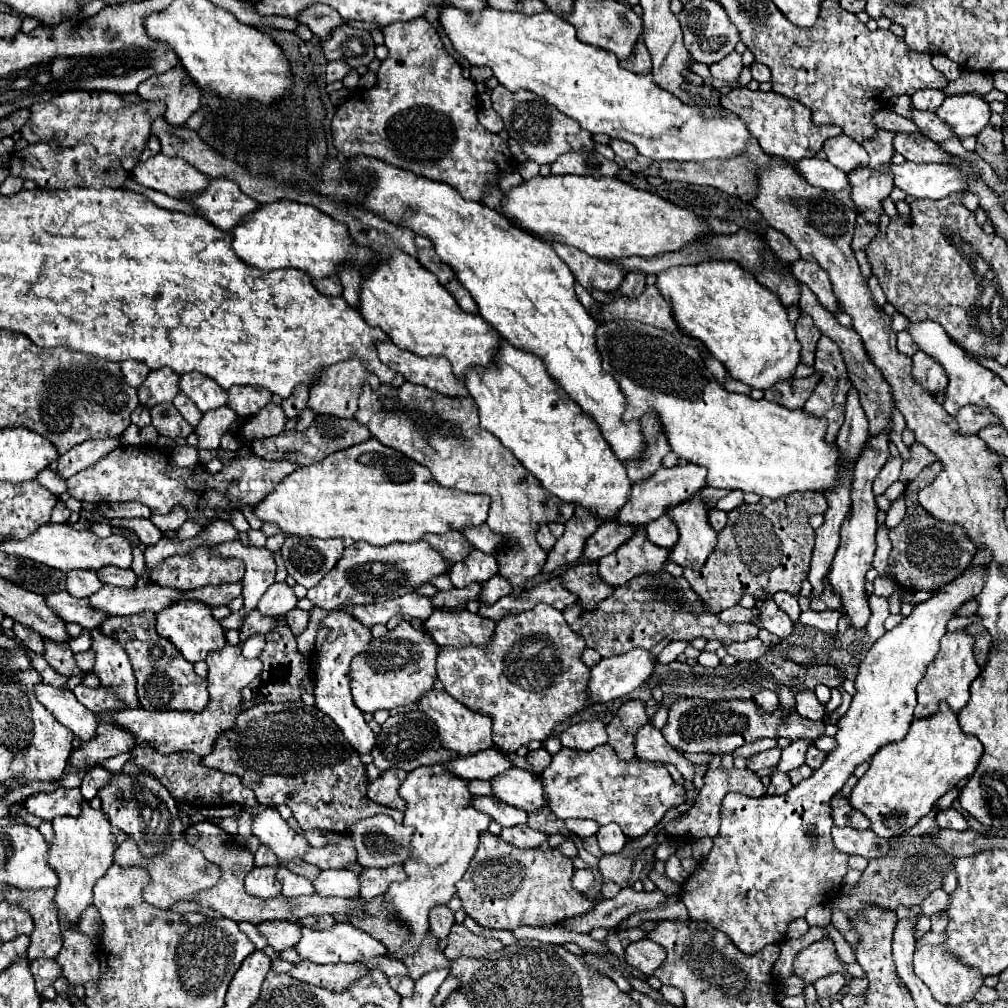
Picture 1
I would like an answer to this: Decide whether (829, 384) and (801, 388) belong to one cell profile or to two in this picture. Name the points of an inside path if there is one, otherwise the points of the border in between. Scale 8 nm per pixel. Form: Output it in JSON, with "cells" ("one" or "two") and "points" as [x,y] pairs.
{"cells":"two","points":[[803,408],[822,378],[820,372],[815,372]]}

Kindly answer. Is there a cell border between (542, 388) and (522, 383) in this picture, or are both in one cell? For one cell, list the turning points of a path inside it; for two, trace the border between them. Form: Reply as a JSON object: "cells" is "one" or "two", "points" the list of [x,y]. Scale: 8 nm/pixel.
{"cells":"one","points":[[532,392]]}

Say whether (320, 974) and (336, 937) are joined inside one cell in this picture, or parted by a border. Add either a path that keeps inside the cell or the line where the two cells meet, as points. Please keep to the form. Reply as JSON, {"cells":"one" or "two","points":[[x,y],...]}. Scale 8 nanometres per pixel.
{"cells":"two","points":[[303,960],[312,961],[312,963],[317,963],[320,965],[365,962]]}

